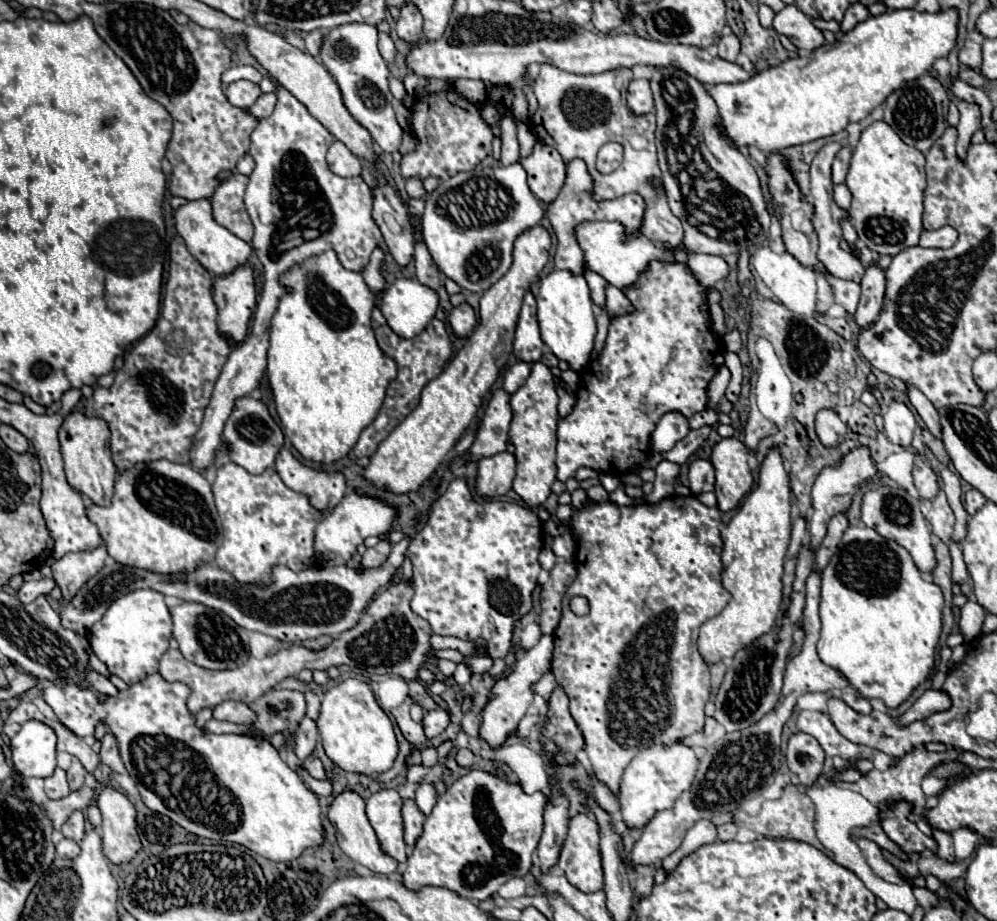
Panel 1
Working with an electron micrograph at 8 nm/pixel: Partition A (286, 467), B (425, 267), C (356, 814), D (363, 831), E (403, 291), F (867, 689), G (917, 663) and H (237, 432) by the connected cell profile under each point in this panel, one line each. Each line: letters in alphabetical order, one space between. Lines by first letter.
A
B
C D
E
F G
H

